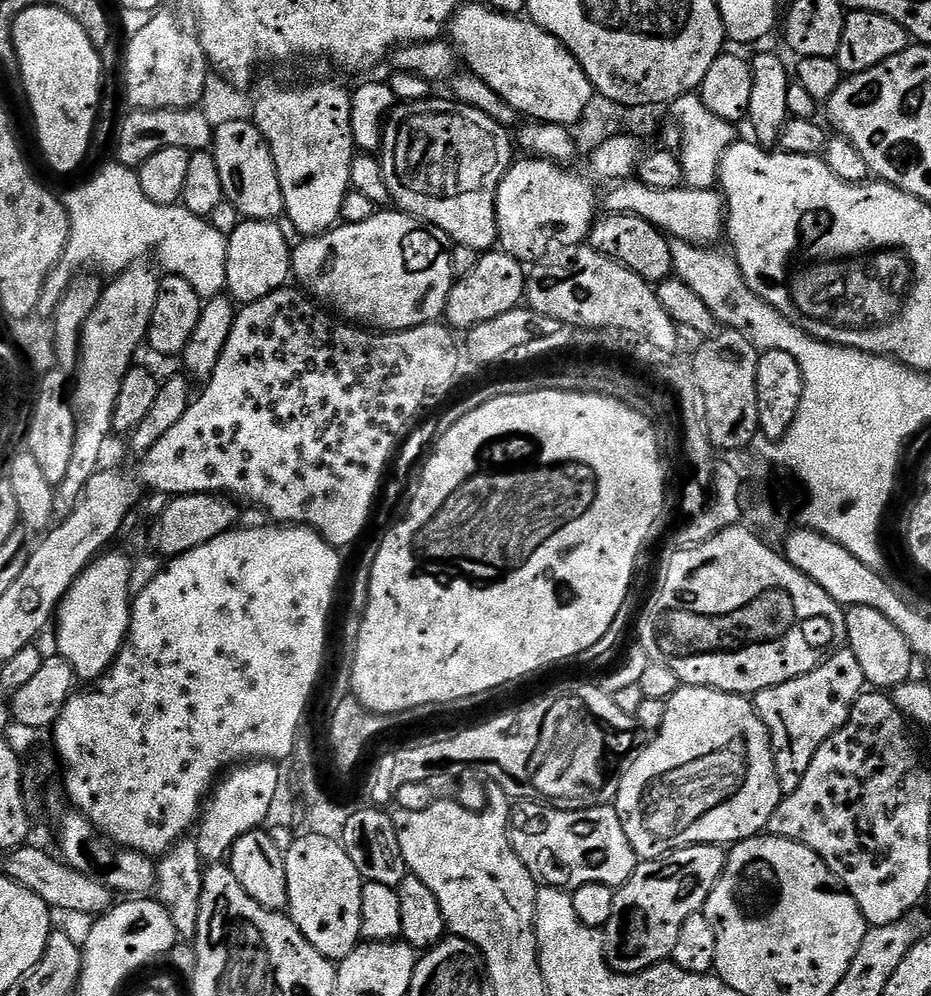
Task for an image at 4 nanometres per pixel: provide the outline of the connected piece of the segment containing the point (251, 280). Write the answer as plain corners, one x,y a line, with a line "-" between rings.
241,219
234,234
226,237
226,292
237,305
253,304
285,287
292,276
292,248
275,220

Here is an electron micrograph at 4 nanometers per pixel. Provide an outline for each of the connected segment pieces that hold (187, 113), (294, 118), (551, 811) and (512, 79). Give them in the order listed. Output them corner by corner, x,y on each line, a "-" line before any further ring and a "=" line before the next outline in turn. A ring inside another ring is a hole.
199,107
171,108
170,110
132,110
116,132
115,159
127,168
136,170
146,158
158,154
163,148
181,148
187,152
203,152
211,145
214,126
=
324,80
321,84
304,84
301,88
283,88
280,84
268,84
254,100
254,123
268,140
278,170
278,182
282,186
284,216
301,233
301,237
321,236
341,223
340,211
346,194
352,187
350,166
357,151
352,141
350,110
352,97
349,89
=
520,802
510,812
510,839
512,849
527,866
541,885
550,888
574,890
590,882
610,886
613,890
627,882
634,874
638,863
636,851
622,830
622,822
612,806
580,806
577,812
563,812
563,807
549,806
544,802
=
465,3
463,8
456,11
450,25
451,43
458,53
459,59
464,60
472,75
480,76
498,93
511,108
515,108
521,117
531,118
545,124
561,124
571,126
578,123
586,110
588,103
594,97
594,89
586,78
582,66
568,52
567,48
555,40
546,30
533,24
527,18
517,18
512,14
497,12
491,6
483,8
480,4

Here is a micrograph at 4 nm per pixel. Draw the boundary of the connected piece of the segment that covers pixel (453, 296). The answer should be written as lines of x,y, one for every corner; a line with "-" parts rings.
493,250
483,253
474,270
470,270
470,274
459,277
453,283
448,295
448,305
444,307
444,316
453,329
469,330
478,327
480,323
490,322
507,311
521,307
525,296
525,265
515,260
508,252

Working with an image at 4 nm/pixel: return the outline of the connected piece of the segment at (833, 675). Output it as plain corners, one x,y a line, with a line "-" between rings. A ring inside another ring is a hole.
845,646
833,652
814,670
810,670
810,674
802,674
790,682
782,682
778,686
770,686
766,690
755,693
756,713
762,718
772,739
772,753
776,759
776,773
781,793
787,794
798,790
818,746
822,746
826,738
833,736
848,721
854,702
865,690
862,666
858,666
858,658
854,658
852,651

